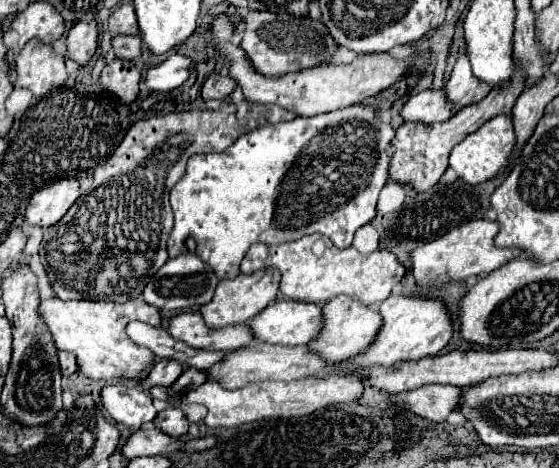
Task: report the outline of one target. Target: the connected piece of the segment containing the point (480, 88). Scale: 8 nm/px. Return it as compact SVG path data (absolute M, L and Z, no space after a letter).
M464 53L458 57L444 91L446 91L446 97L454 103L454 107L460 107L460 105L464 107L464 105L482 101L490 93L490 87L488 83L480 83L480 79L472 75L468 55Z

